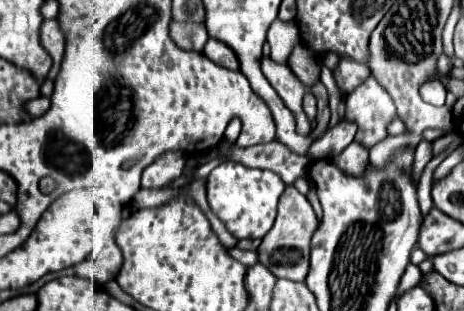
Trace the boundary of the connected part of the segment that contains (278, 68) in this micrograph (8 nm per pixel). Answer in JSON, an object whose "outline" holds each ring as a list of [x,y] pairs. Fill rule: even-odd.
{"outline":[[[263,57],[261,69],[263,69],[263,75],[267,77],[267,81],[271,83],[271,87],[279,93],[281,101],[287,105],[287,109],[291,109],[291,113],[295,113],[295,129],[299,129],[299,133],[303,133],[303,135],[309,135],[311,125],[301,107],[301,99],[307,91],[305,85],[295,77],[295,73],[285,63],[275,63],[275,61]]]}

